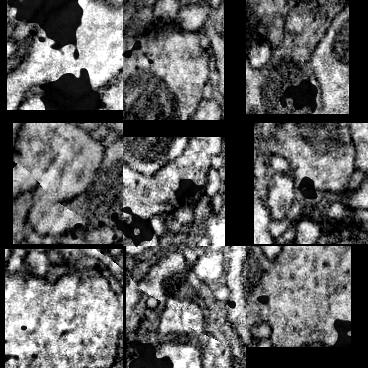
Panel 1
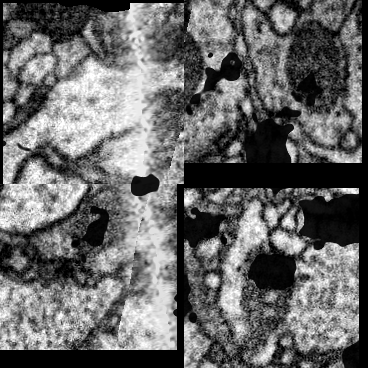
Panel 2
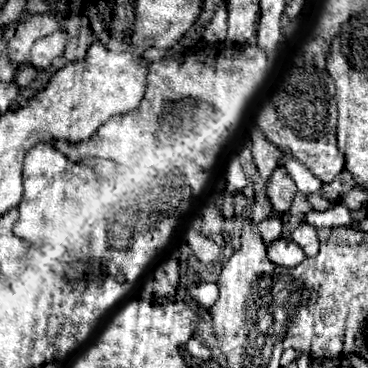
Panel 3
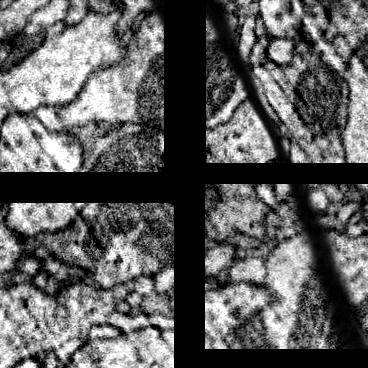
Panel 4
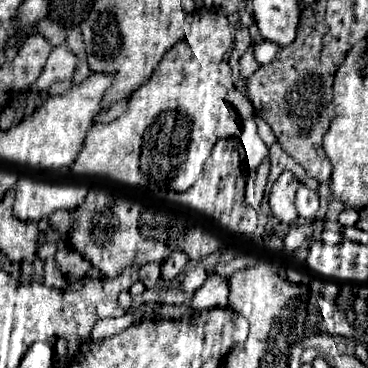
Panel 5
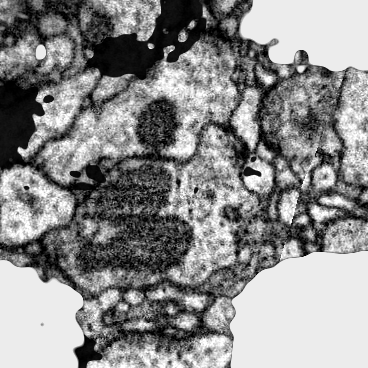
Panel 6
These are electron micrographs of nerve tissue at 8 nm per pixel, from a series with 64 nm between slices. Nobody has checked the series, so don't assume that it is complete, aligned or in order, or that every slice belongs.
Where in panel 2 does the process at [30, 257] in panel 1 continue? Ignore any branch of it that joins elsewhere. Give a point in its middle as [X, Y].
[17, 260]

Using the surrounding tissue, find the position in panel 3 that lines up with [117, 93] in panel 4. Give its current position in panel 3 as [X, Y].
[130, 131]

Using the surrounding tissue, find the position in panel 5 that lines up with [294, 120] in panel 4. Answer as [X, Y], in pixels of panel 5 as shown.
[280, 128]

